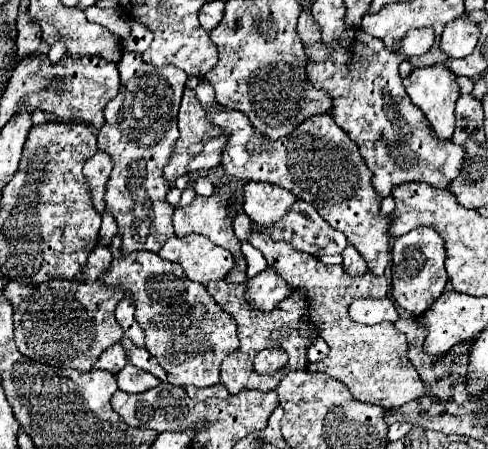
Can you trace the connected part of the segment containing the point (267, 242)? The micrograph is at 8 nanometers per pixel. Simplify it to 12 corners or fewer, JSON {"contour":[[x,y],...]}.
{"contour":[[257,229],[249,243],[329,345],[323,371],[385,409],[425,395],[405,335],[347,313],[365,281]]}

